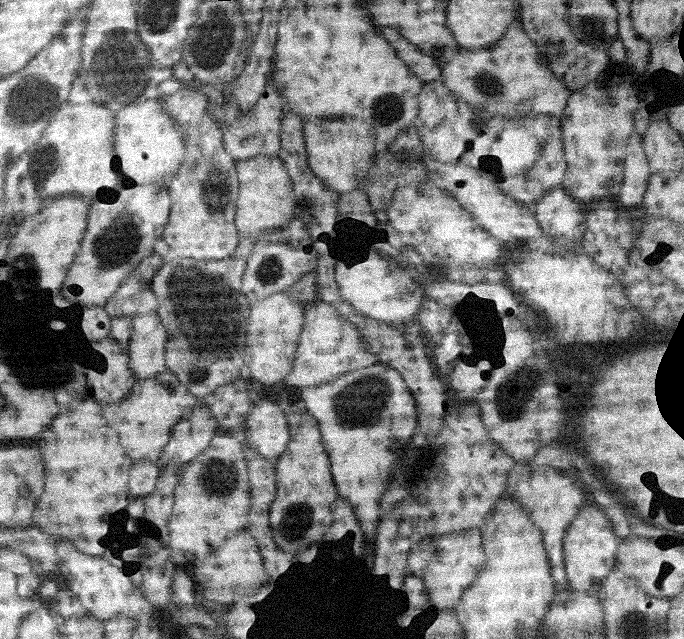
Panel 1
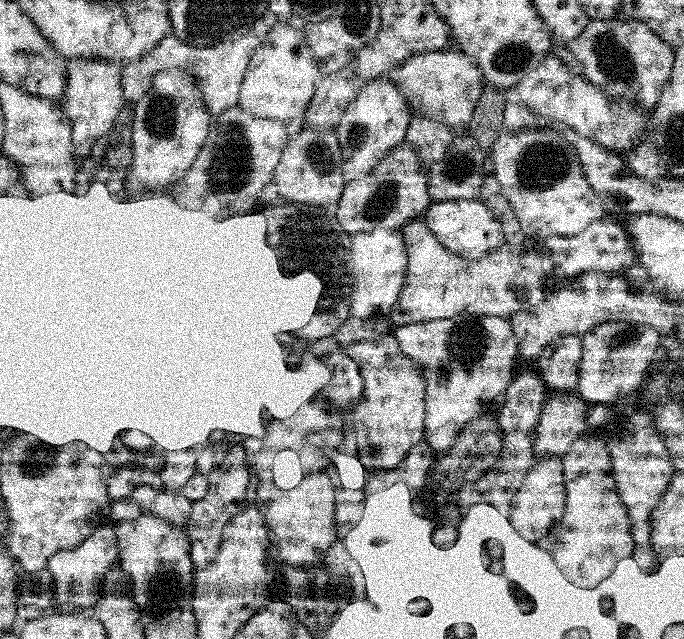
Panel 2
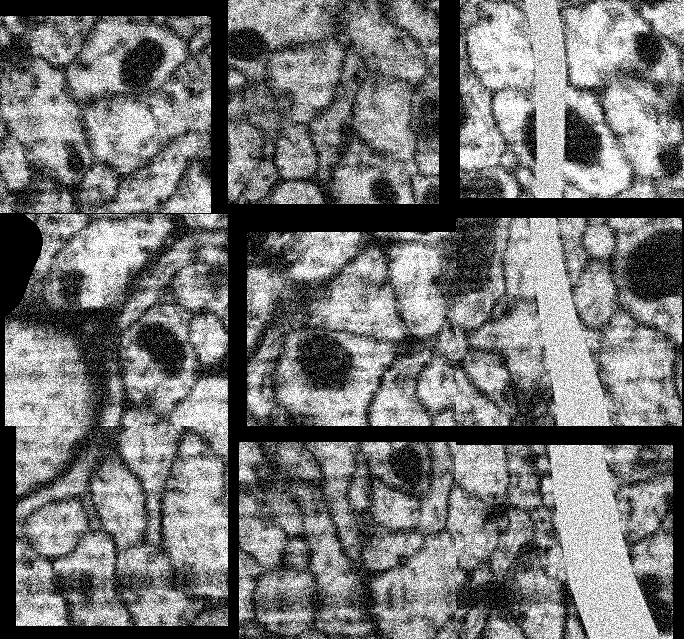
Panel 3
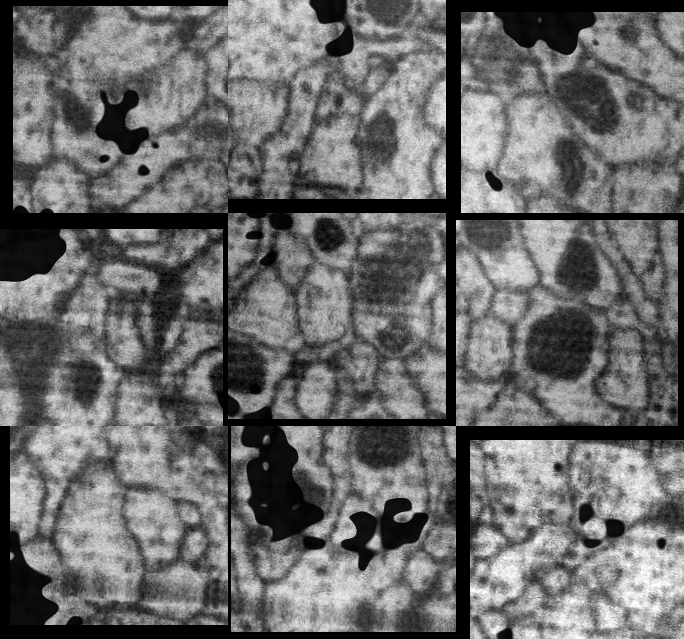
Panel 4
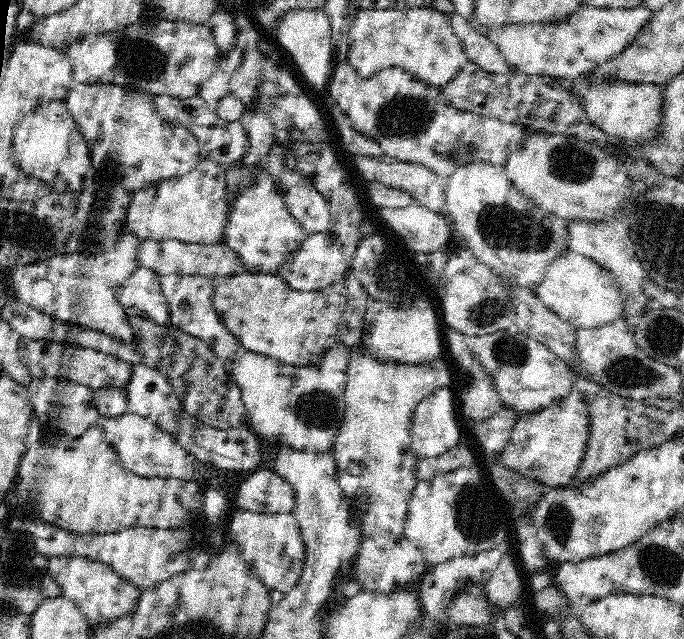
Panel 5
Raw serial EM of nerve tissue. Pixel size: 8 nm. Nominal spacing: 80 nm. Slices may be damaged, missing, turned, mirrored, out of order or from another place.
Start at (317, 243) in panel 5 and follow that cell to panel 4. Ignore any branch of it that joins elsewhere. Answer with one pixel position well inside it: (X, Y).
(315, 391)

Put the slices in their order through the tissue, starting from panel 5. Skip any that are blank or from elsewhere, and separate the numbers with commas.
5, 2, 3, 1, 4

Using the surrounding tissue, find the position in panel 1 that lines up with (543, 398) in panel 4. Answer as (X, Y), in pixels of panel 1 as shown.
(50, 411)

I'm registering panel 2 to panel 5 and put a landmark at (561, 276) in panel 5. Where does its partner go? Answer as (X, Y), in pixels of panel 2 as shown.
(270, 104)

